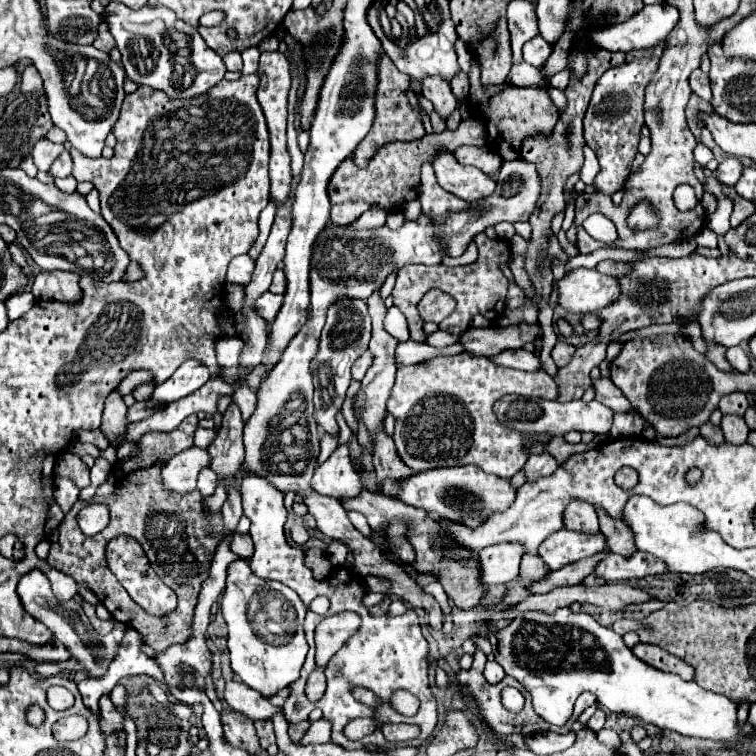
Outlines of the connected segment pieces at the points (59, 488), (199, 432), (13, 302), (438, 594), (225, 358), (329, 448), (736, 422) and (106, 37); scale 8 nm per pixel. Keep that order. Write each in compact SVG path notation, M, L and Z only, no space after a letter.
M57 478L55 480L55 500L63 512L71 510L71 506L79 498L79 492L81 492L81 488L77 488L73 480L69 480L69 478Z
M197 428L195 430L195 446L199 448L207 448L207 444L211 444L211 440L215 438L217 430L207 430L207 428Z
M31 292L15 294L15 296L11 296L11 298L5 302L5 306L7 306L7 310L9 310L9 318L11 318L11 320L19 318L21 314L25 314L33 304L35 304L35 296L31 296Z
M431 583L427 586L424 586L423 591L427 594L431 594L431 596L437 600L444 613L451 613L452 606L450 599L440 583Z
M239 336L219 340L219 344L217 344L217 348L215 348L215 354L219 356L219 364L223 364L223 368L237 366L237 364L239 364L241 350L243 350L243 344L245 344L245 342L243 342Z
M323 434L323 440L321 440L321 454L319 454L319 458L317 458L317 464L323 464L335 448L337 448L337 438L333 438L333 436L329 436L329 434Z
M735 414L723 416L721 430L723 430L725 440L731 444L743 444L747 440L747 434L749 434L749 428L747 428L743 416L735 416Z
M105 22L99 26L99 36L97 36L97 40L93 42L93 46L99 48L99 50L105 50L105 52L111 52L111 48L115 48L115 40L113 40L113 36L109 34Z

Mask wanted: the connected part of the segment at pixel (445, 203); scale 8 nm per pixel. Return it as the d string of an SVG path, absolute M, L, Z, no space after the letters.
M429 162L421 166L421 192L419 192L419 200L421 200L423 212L427 216L433 216L437 224L439 224L439 220L443 222L449 212L459 212L459 210L469 208L467 202L459 200L457 196L451 196L451 192L443 190L437 184L435 172L433 172Z

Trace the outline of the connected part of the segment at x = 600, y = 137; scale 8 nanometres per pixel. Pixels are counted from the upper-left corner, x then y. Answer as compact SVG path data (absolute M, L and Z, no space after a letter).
M635 58L631 62L625 62L621 66L615 66L607 70L595 90L593 98L589 102L589 108L585 112L583 130L585 130L585 142L595 150L599 160L599 174L595 176L595 190L601 194L615 194L623 188L627 176L631 174L631 162L637 154L637 144L641 138L641 126L643 126L643 98L645 98L645 86L653 78L655 70L659 66L659 58Z

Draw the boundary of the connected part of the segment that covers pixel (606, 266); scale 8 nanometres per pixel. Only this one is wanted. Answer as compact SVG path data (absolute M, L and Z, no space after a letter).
M603 260L599 262L597 270L601 274L609 274L609 276L627 276L627 272L631 272L631 266L625 262L613 262L613 260Z

